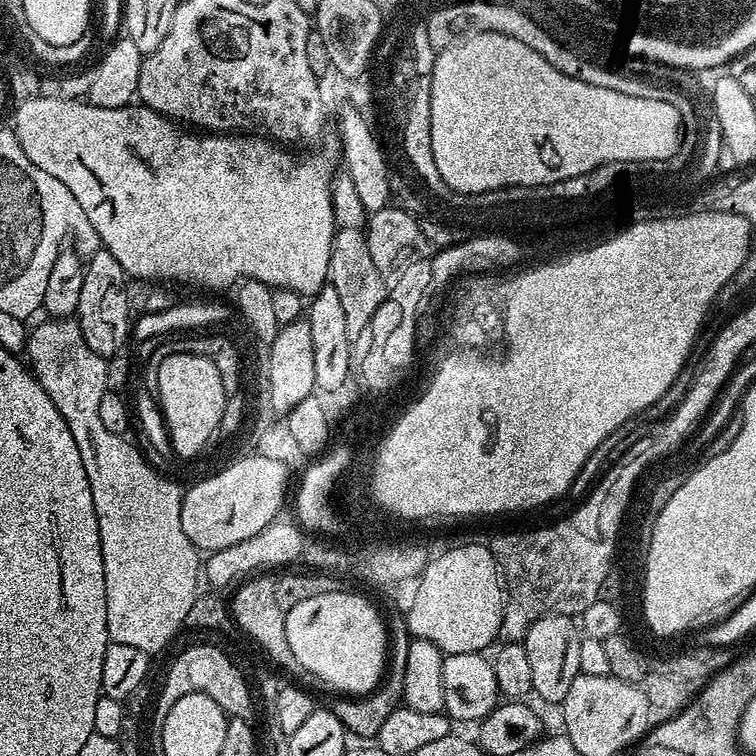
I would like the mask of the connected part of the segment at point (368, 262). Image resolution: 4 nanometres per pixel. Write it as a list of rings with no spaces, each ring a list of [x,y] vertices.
[[[342,228],[332,240],[329,285],[336,289],[345,313],[346,332],[356,340],[369,329],[378,306],[388,297],[388,282],[384,280],[370,255],[367,235],[358,228]]]

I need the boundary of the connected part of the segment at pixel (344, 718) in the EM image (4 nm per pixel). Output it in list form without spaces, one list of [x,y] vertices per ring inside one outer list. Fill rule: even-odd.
[[[392,608],[382,616],[384,630],[386,633],[386,671],[379,684],[371,692],[361,695],[359,698],[336,698],[330,704],[330,711],[338,722],[342,722],[345,733],[349,737],[361,736],[361,741],[368,742],[376,737],[378,730],[382,730],[382,722],[390,718],[390,714],[395,708],[401,707],[404,699],[404,678],[406,676],[406,650],[410,633],[408,631],[408,621],[405,613],[396,608]]]

